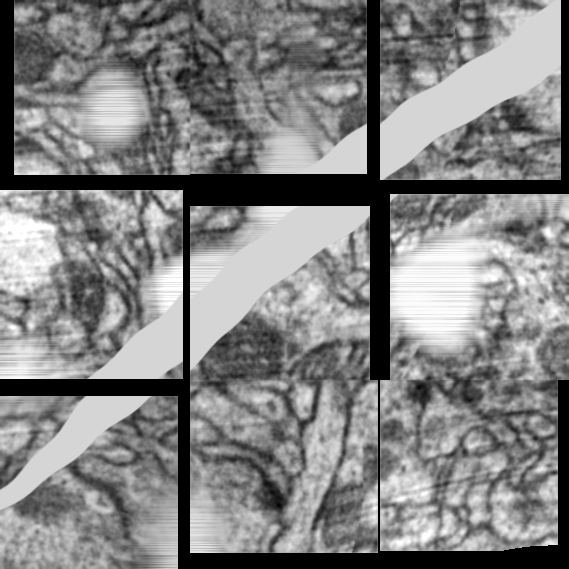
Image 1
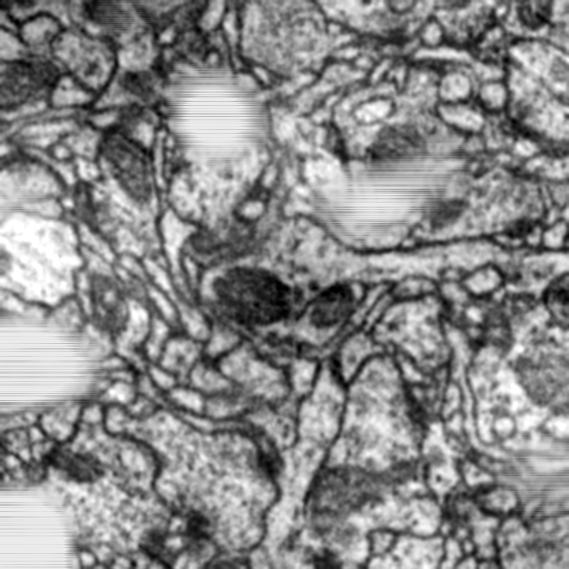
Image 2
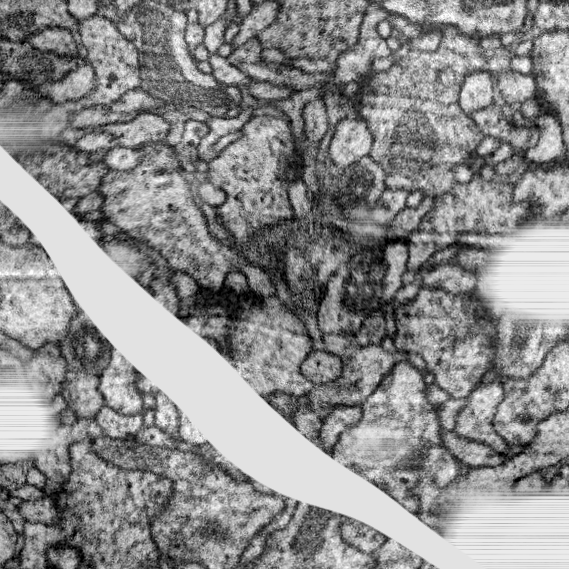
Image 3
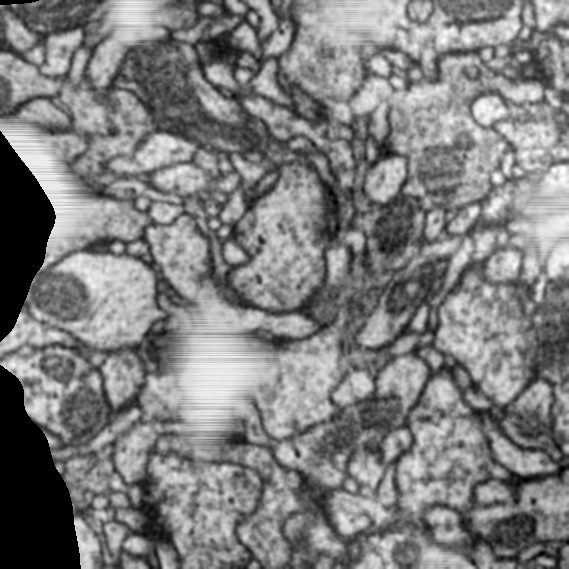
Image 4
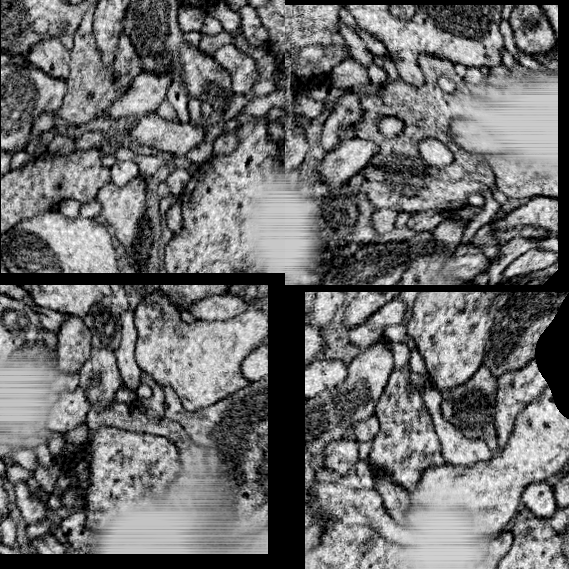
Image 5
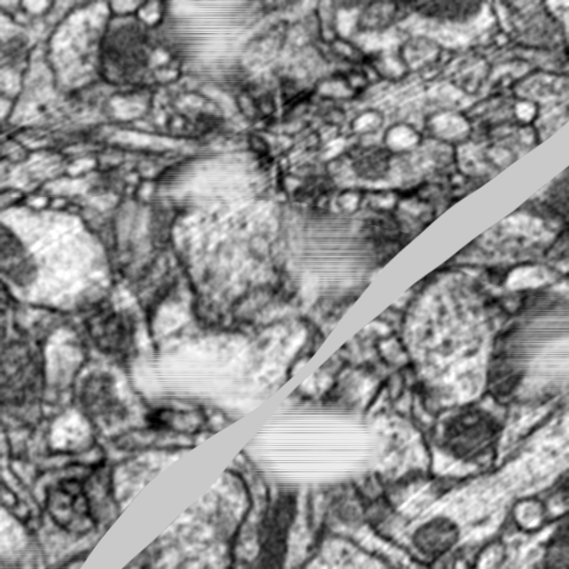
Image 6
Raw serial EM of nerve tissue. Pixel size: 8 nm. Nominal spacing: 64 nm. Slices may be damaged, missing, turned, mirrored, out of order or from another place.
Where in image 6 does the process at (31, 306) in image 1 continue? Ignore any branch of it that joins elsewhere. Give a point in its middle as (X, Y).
(63, 351)

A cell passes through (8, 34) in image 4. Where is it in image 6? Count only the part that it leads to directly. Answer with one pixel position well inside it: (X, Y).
(9, 1)

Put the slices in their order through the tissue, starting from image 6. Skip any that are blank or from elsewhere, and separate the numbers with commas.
6, 5, 4, 3, 2, 1

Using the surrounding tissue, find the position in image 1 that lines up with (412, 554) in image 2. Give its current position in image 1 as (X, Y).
(412, 525)

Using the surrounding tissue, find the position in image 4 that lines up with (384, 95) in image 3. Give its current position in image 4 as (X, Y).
(397, 128)

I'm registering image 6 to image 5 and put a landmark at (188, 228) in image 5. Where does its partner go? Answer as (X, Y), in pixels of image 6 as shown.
(200, 206)

